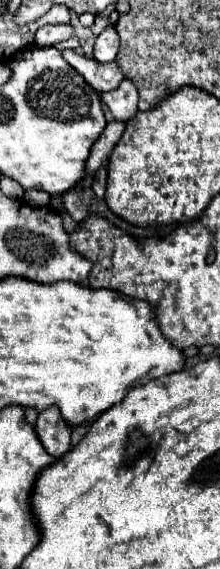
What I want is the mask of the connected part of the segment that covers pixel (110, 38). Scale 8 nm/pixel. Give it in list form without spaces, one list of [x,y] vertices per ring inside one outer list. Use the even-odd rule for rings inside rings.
[[[110,25],[96,37],[96,45],[94,45],[94,59],[100,63],[110,63],[116,59],[120,49],[120,39],[116,29],[112,29]]]

